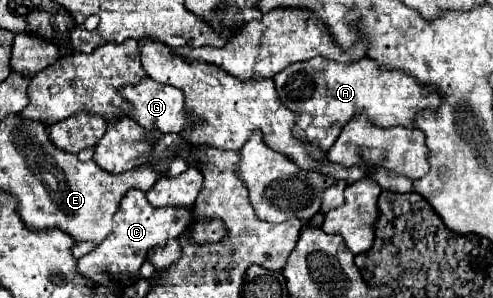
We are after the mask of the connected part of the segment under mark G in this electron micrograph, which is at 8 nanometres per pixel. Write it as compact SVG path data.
M143 78L135 86L123 86L121 92L123 98L133 104L131 118L147 130L159 128L163 134L179 134L189 124L183 108L183 92L179 88Z

